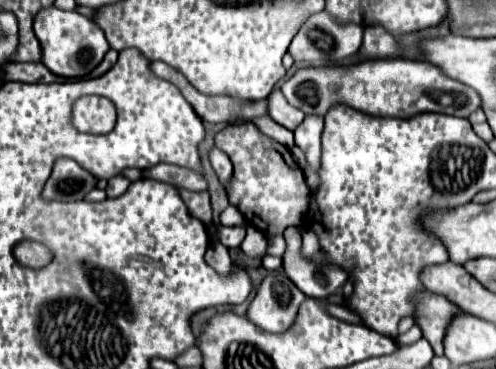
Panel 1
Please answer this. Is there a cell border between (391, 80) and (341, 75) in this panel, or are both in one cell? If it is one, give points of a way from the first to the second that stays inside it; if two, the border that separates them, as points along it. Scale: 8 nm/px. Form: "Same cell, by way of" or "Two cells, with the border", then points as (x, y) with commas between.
Same cell, by way of (367, 76)

